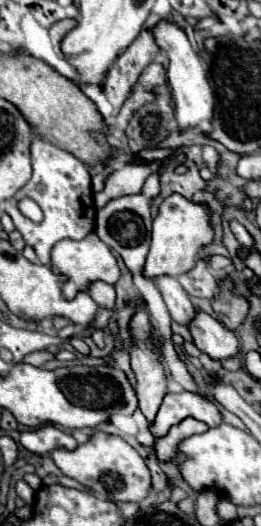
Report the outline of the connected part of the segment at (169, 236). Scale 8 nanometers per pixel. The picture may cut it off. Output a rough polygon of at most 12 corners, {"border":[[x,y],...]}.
{"border":[[180,193],[152,223],[144,275],[192,271],[212,209]]}

